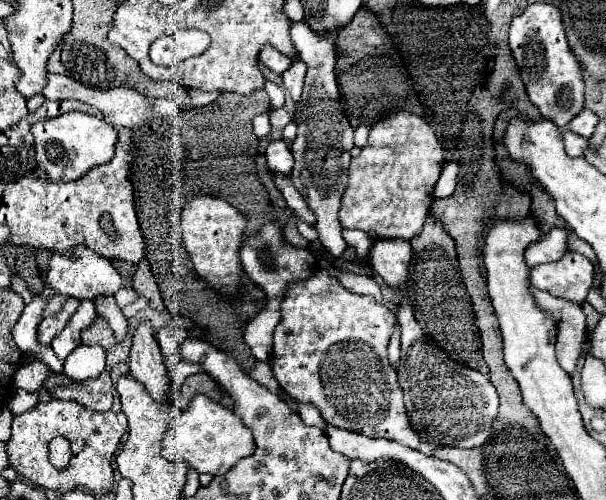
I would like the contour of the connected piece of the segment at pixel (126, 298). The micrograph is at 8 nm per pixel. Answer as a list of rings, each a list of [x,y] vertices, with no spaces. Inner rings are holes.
[[[125,286],[125,288],[119,288],[115,294],[115,300],[117,300],[117,304],[123,308],[123,306],[127,306],[127,304],[131,304],[135,298],[137,298],[137,294],[131,290],[131,286]]]

